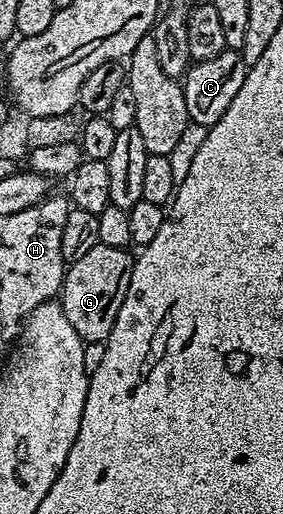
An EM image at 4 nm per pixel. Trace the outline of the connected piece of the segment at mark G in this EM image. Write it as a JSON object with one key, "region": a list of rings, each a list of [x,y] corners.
{"region":[[[99,244],[92,248],[92,252],[80,256],[80,260],[67,265],[60,301],[64,316],[68,316],[83,343],[105,342],[112,332],[112,324],[116,324],[116,312],[120,312],[120,304],[124,304],[124,296],[128,292],[128,280],[132,280],[135,255],[130,252],[120,246]]]}

